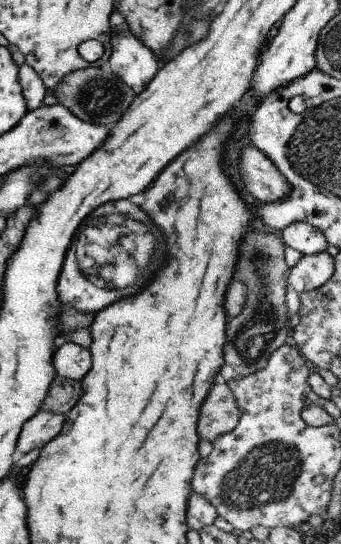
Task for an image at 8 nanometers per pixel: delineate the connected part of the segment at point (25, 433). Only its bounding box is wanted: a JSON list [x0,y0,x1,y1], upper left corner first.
[17,410,63,454]

